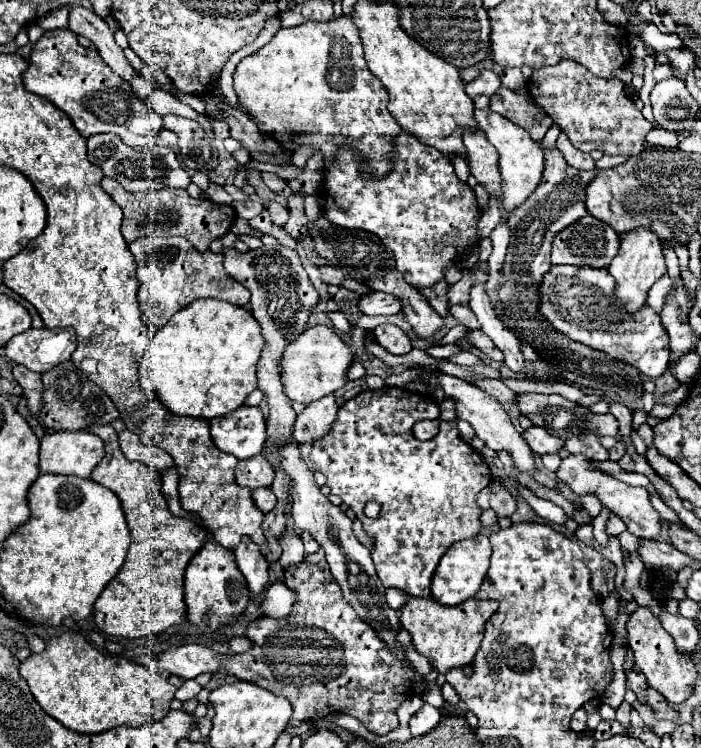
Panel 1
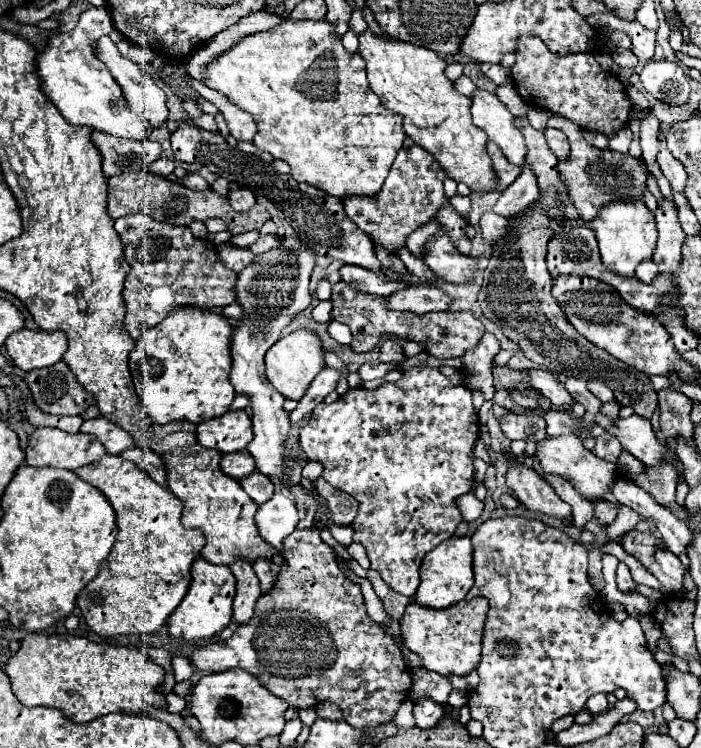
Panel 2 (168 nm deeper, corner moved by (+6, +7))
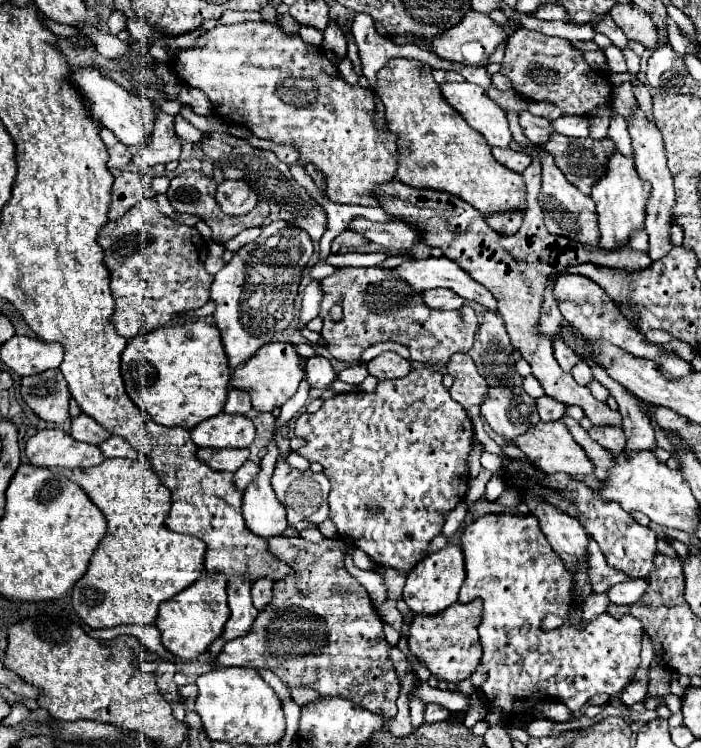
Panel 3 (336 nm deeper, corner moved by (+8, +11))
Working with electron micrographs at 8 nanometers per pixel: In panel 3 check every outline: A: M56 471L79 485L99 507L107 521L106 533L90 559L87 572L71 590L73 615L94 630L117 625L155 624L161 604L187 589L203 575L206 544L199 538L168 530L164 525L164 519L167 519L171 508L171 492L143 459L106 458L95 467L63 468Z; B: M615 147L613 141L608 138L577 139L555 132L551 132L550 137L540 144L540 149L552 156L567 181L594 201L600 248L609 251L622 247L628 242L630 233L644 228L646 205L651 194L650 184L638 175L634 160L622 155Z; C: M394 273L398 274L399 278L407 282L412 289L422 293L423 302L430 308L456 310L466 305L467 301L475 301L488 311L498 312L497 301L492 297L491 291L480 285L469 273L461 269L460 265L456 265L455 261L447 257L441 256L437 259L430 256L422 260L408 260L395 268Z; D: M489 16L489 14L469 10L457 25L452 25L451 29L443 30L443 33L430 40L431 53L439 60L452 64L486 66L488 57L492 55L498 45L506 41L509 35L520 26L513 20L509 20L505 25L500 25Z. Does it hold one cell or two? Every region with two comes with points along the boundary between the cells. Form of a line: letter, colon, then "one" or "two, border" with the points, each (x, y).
A: one
B: two, border (616, 150), (605, 159), (605, 170), (591, 186), (590, 195)
C: two, border (421, 292), (426, 288), (446, 287), (454, 290), (467, 300)
D: one

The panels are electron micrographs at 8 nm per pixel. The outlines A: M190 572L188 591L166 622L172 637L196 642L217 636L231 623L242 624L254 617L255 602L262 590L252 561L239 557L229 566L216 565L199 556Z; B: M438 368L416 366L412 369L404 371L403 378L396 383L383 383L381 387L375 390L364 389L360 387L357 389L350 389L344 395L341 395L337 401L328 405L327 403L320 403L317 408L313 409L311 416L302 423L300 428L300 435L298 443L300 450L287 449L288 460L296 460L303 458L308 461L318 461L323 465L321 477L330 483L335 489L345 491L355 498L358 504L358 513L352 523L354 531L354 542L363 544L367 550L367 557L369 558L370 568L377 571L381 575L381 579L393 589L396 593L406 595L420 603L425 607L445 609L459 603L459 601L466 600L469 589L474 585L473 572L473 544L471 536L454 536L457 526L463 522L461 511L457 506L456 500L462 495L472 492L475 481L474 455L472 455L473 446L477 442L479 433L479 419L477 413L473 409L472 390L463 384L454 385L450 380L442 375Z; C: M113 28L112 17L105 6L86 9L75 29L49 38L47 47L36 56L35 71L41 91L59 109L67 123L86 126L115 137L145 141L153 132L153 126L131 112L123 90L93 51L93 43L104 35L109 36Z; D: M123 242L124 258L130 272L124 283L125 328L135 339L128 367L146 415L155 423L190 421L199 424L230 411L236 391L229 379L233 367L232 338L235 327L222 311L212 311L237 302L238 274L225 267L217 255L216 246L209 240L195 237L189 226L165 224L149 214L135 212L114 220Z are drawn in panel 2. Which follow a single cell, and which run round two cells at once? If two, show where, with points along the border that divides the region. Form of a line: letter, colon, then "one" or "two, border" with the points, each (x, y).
A: two, border (229, 566), (228, 569), (235, 579), (235, 593), (232, 601), (233, 622)
B: two, border (453, 536), (442, 540), (422, 558), (418, 571), (419, 583), (413, 598)
C: one
D: two, border (210, 309), (195, 304), (179, 304), (172, 308), (163, 320), (149, 328), (136, 342)

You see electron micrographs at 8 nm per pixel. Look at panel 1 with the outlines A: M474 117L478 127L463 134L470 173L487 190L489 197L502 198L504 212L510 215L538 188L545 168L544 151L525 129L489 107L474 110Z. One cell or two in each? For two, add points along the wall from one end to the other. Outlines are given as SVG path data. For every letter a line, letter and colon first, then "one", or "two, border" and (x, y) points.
A: two, border (478, 126), (499, 156), (498, 168), (501, 176), (501, 196)

